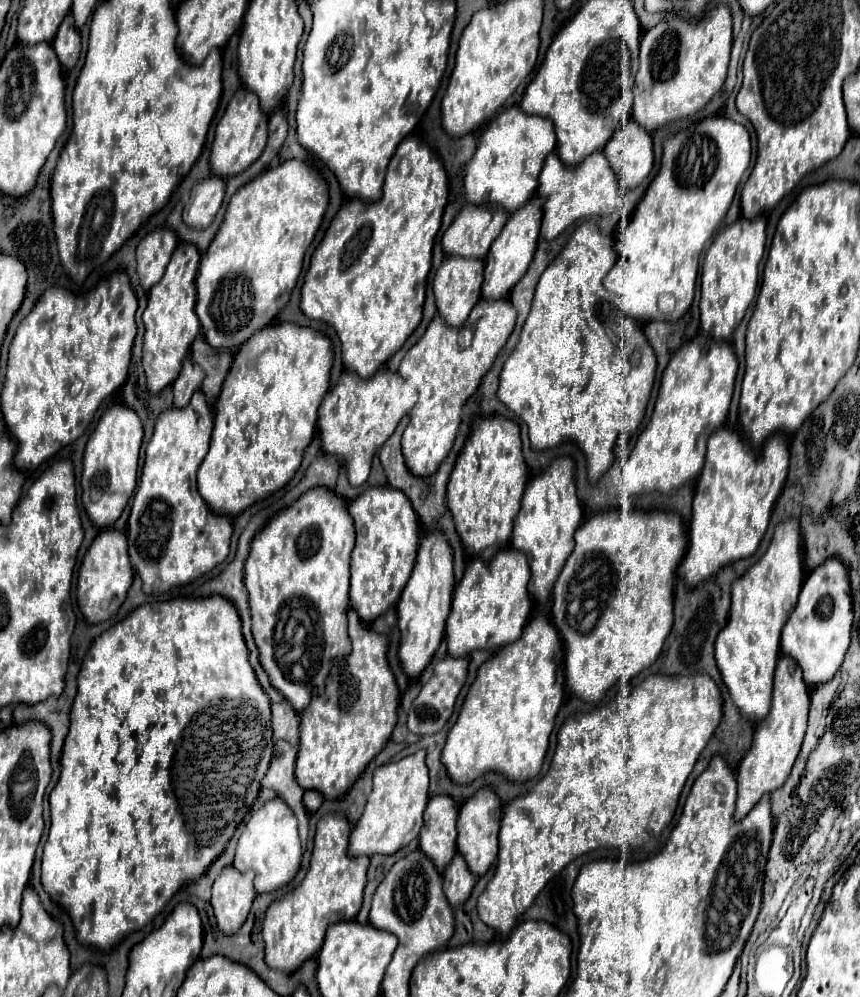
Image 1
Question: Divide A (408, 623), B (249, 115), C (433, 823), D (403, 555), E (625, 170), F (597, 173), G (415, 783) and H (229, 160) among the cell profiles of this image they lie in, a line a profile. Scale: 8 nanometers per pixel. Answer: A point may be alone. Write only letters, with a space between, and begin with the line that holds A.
A
B H
C
D
E
F
G

